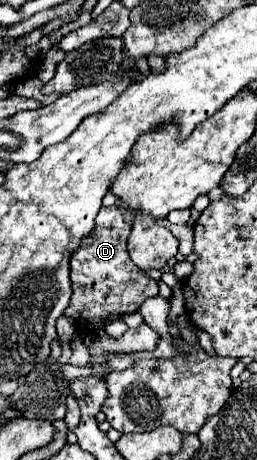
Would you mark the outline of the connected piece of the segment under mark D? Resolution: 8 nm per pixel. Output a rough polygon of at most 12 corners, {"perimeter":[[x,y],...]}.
{"perimeter":[[117,206],[71,256],[65,316],[137,312],[159,286],[127,252]]}

